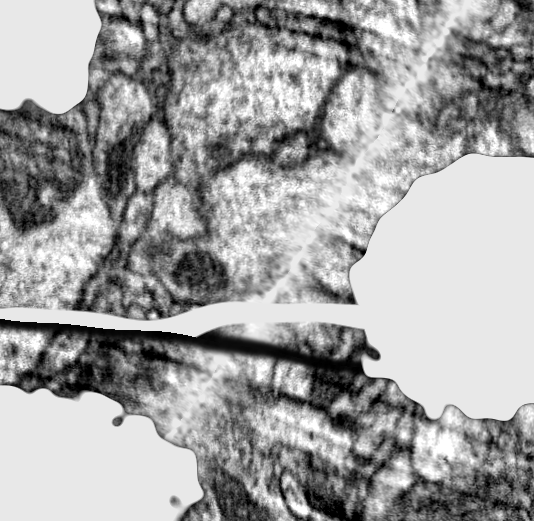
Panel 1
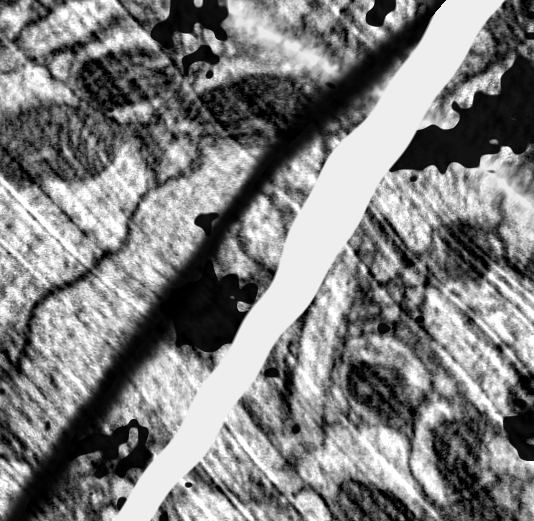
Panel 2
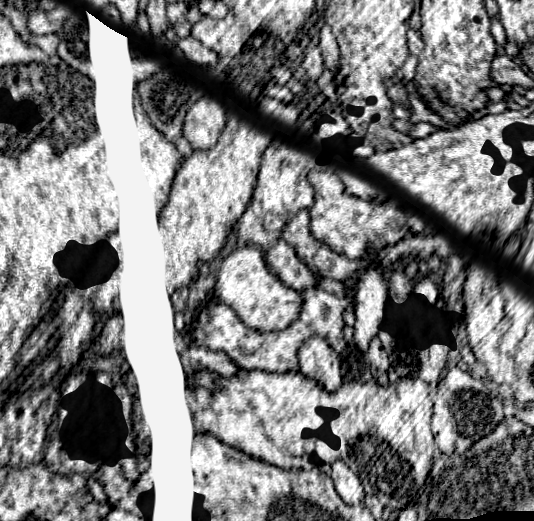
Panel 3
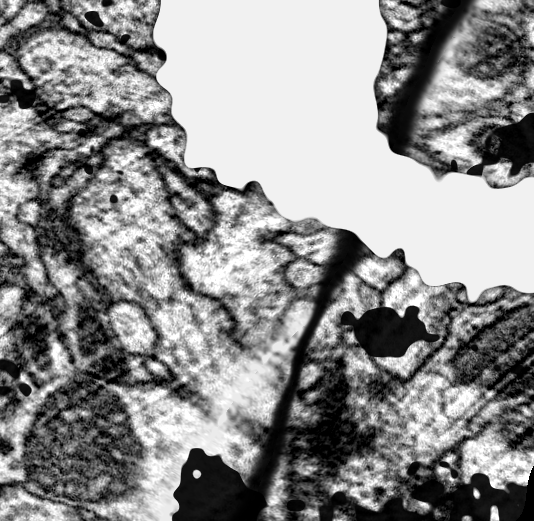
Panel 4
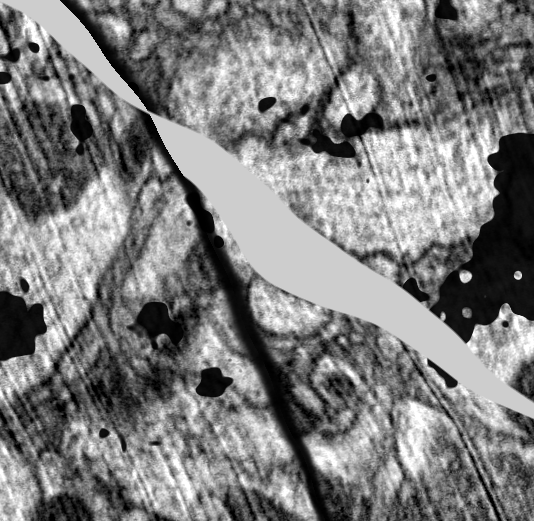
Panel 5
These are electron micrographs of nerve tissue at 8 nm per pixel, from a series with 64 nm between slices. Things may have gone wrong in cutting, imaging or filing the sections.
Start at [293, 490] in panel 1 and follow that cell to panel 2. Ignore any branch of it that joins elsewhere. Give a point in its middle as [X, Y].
[317, 516]

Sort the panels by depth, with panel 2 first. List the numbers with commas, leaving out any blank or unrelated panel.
2, 3, 4, 5, 1

